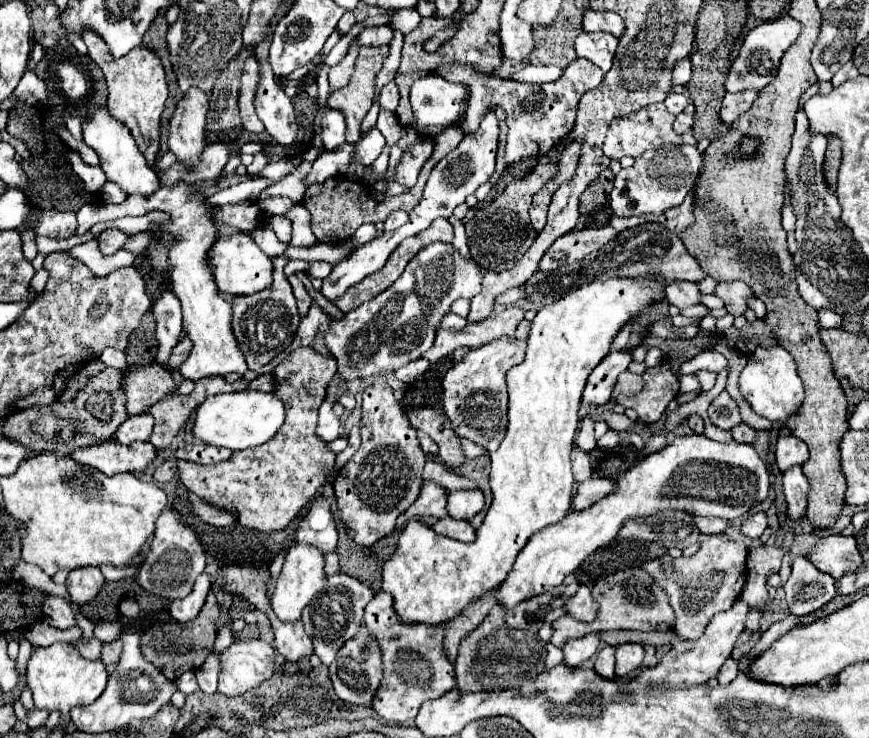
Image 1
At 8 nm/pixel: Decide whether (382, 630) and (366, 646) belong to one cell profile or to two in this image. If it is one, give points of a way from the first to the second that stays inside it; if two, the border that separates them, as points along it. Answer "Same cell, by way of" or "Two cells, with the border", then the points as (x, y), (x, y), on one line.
Two cells, with the border (363, 624), (380, 644), (383, 659), (383, 679), (379, 690), (376, 691), (373, 708)

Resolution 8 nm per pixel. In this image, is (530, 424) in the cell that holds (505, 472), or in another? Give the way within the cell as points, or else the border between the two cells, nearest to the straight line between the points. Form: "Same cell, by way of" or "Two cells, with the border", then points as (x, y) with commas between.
Same cell, by way of (516, 447)

